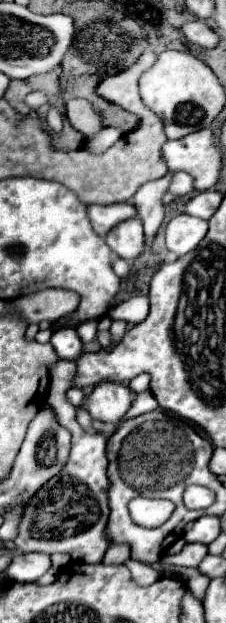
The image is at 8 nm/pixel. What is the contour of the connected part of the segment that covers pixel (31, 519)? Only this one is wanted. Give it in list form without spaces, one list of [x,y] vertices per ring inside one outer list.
[[[58,361],[50,369],[50,399],[48,405],[52,405],[58,413],[58,421],[62,427],[66,427],[72,433],[72,451],[68,465],[48,481],[36,497],[26,505],[20,533],[16,539],[16,545],[22,553],[68,553],[72,561],[84,561],[84,563],[100,563],[106,549],[108,539],[104,537],[104,529],[108,523],[108,477],[106,477],[106,435],[104,433],[86,433],[78,421],[76,421],[76,407],[68,403],[66,393],[73,385],[73,379],[77,370],[74,361]]]

